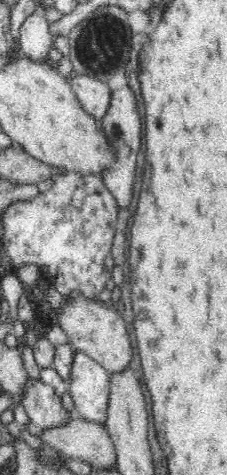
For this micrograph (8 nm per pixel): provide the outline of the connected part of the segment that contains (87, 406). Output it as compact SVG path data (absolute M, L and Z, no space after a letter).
M75 349L68 392L74 401L76 416L86 420L104 424L107 419L108 401L110 396L110 373L99 366L95 360Z

